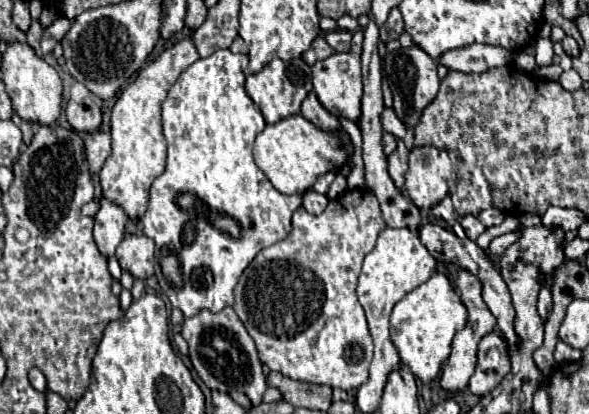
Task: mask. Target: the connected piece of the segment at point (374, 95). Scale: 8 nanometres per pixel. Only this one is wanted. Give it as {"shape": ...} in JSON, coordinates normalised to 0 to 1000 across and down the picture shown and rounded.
{"shape":[[[630,43],[623,68],[620,68],[620,97],[616,97],[616,130],[613,130],[613,155],[616,155],[616,275],[610,285],[610,309],[616,324],[616,391],[620,391],[620,454],[630,459],[643,478],[643,498],[654,527],[654,541],[664,551],[701,551],[715,541],[715,512],[711,502],[684,473],[684,464],[671,449],[657,415],[657,377],[650,367],[647,329],[650,329],[650,304],[647,304],[647,271],[650,271],[650,227],[647,227],[647,140],[643,140],[643,68],[637,63],[637,48]]]}

